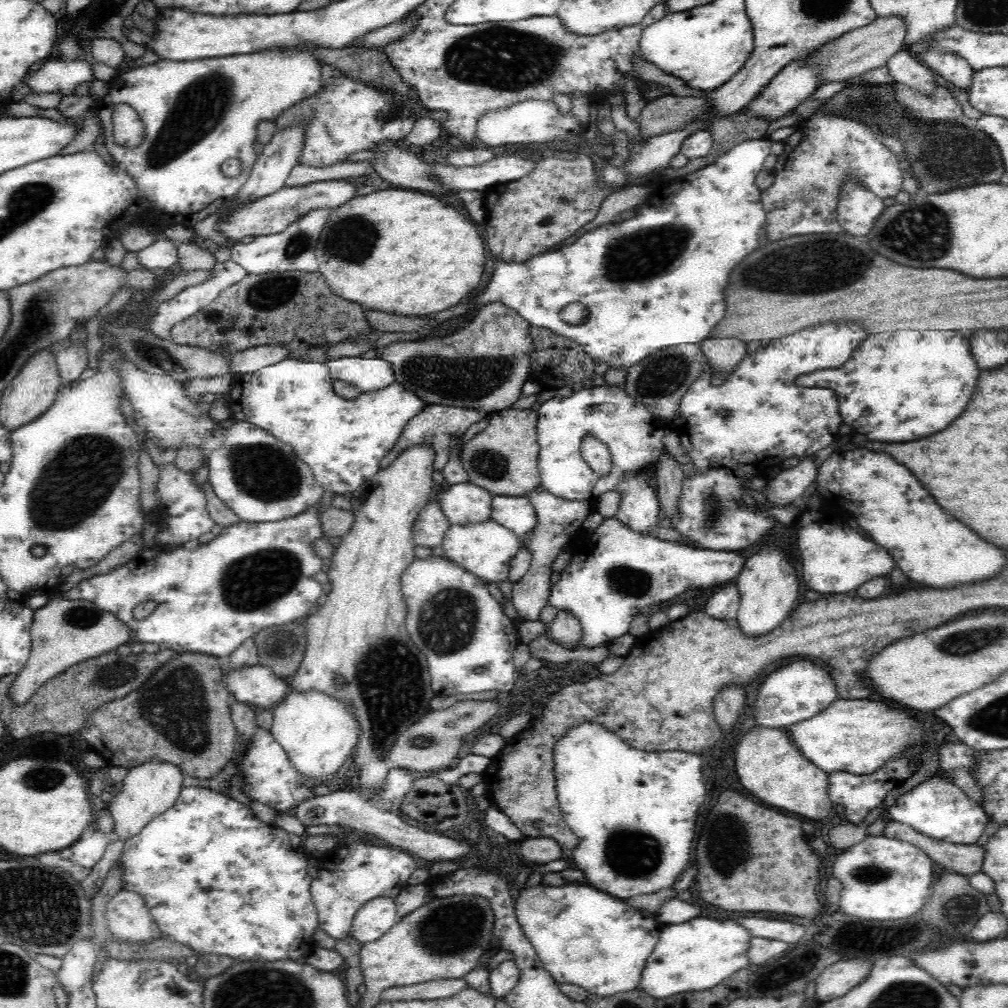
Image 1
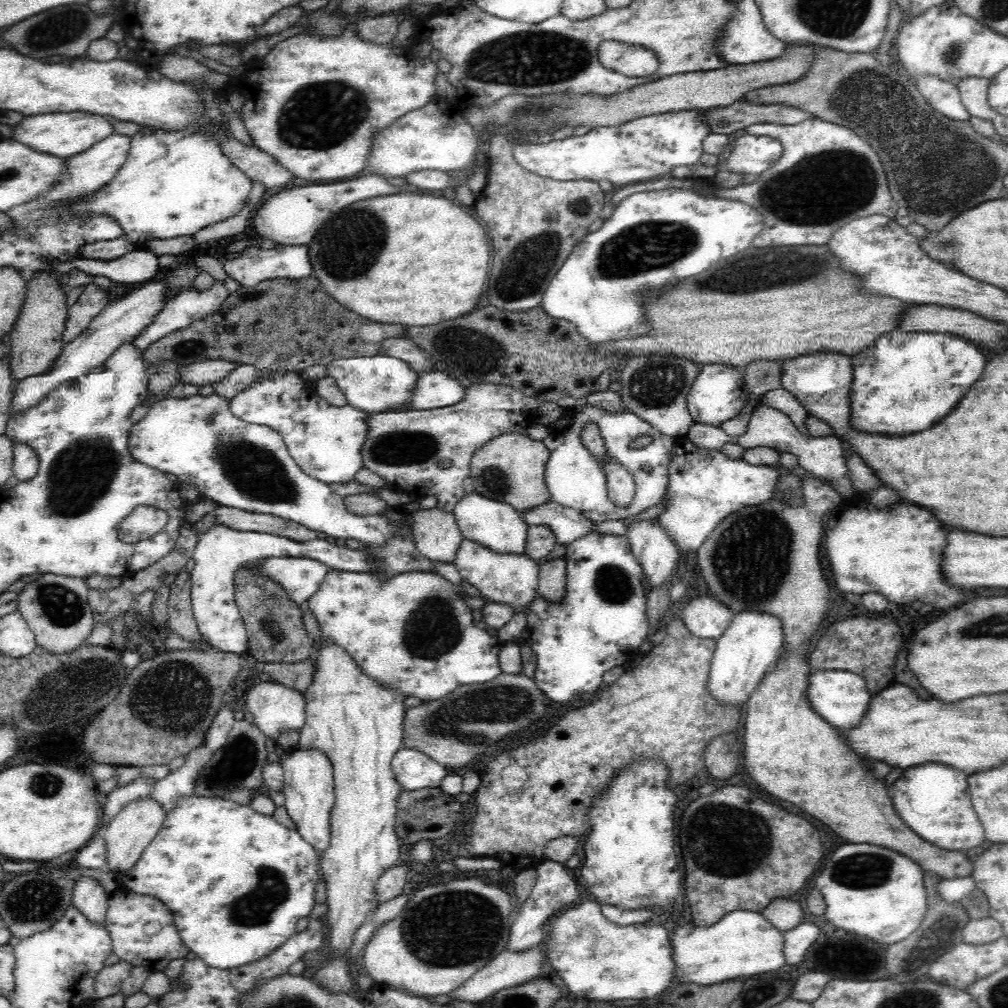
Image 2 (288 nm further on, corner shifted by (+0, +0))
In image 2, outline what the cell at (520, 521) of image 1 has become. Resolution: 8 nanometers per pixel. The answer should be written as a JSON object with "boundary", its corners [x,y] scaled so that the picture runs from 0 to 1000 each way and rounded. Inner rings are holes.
{"boundary":[[[542,498],[524,508],[518,508],[518,514],[524,522],[544,522],[554,540],[565,542],[569,536],[577,536],[587,530],[589,516],[583,516],[577,508],[569,504],[556,502],[552,498]]]}

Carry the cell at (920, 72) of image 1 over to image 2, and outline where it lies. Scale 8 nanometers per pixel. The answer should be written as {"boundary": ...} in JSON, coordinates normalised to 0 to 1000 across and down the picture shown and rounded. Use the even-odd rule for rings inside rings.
{"boundary":[[[911,75],[907,77],[911,89],[919,97],[919,101],[933,113],[944,117],[944,119],[954,119],[962,121],[964,113],[958,109],[952,97],[952,89],[948,81],[938,81],[931,75]]]}

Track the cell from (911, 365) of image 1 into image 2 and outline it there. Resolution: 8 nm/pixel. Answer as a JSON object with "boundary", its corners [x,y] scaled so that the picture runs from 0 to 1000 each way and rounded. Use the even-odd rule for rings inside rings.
{"boundary":[[[879,329],[869,339],[845,353],[845,383],[843,383],[843,425],[855,431],[905,431],[915,429],[935,417],[942,409],[958,387],[974,373],[978,355],[974,347],[952,333],[940,329]]]}

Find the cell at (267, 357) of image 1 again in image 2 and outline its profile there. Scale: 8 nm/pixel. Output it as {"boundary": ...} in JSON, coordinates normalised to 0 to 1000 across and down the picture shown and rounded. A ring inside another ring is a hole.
{"boundary":[[[202,357],[190,363],[179,363],[179,377],[181,381],[192,381],[196,385],[204,381],[216,381],[220,375],[224,375],[232,365],[236,365],[234,359],[224,357]]]}

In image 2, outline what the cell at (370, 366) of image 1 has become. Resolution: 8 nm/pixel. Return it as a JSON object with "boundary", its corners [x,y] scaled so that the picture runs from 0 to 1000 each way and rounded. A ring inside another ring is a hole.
{"boundary":[[[357,353],[357,355],[335,355],[323,359],[325,373],[333,377],[337,389],[343,393],[343,401],[351,407],[381,411],[381,409],[397,409],[411,393],[411,381],[415,377],[415,369],[407,365],[401,357],[389,353]]]}

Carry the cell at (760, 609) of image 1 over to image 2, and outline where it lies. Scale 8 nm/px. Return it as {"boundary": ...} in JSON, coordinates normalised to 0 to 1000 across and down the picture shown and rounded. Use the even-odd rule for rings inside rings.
{"boundary":[[[750,605],[732,607],[726,613],[722,625],[710,635],[710,647],[702,671],[704,690],[708,690],[714,698],[740,702],[746,687],[750,687],[756,673],[774,653],[776,643],[778,643],[778,625],[772,611]]]}

